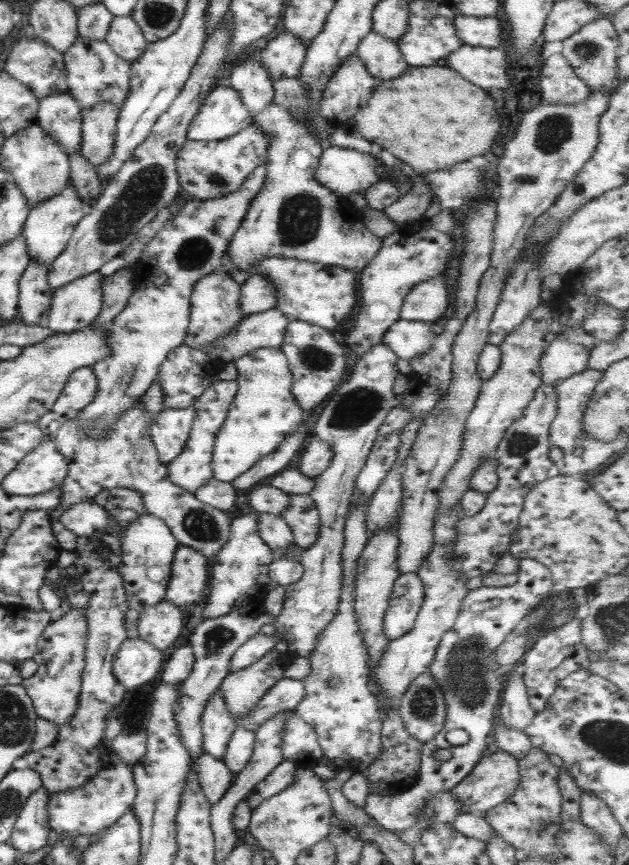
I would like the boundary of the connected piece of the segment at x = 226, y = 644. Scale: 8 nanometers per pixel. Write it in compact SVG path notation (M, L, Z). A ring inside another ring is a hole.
M247 606L236 608L223 616L207 619L198 624L189 636L188 644L194 658L190 673L187 678L180 682L179 694L173 707L173 718L177 727L177 732L185 747L190 764L202 753L202 734L200 716L205 703L209 697L218 690L219 683L228 673L231 655L248 638L259 632L263 624L273 624L275 616L260 609L254 611Z

